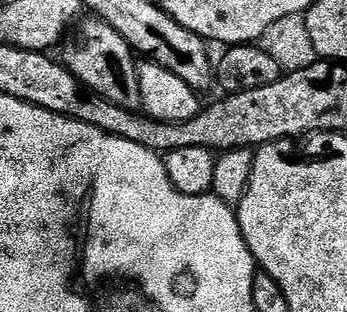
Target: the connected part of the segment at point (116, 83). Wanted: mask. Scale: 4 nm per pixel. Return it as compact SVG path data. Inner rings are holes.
M86 17L67 34L61 44L60 62L88 89L100 97L120 105L126 111L138 111L142 106L140 85L138 84L138 63L135 52L131 51L128 41L116 33L108 24L97 17Z

